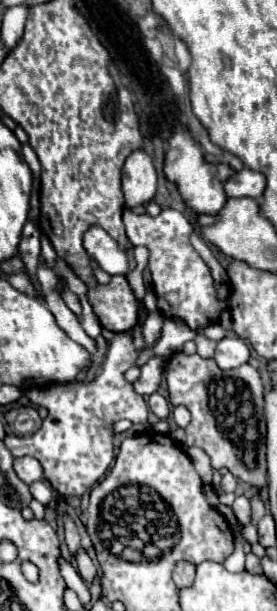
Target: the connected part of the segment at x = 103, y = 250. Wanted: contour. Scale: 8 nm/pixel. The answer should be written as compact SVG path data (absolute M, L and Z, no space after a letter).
M92 228L84 234L84 248L88 252L90 258L94 258L100 268L104 272L108 272L110 276L120 274L126 276L128 274L128 258L126 254L118 248L118 244L100 228Z

